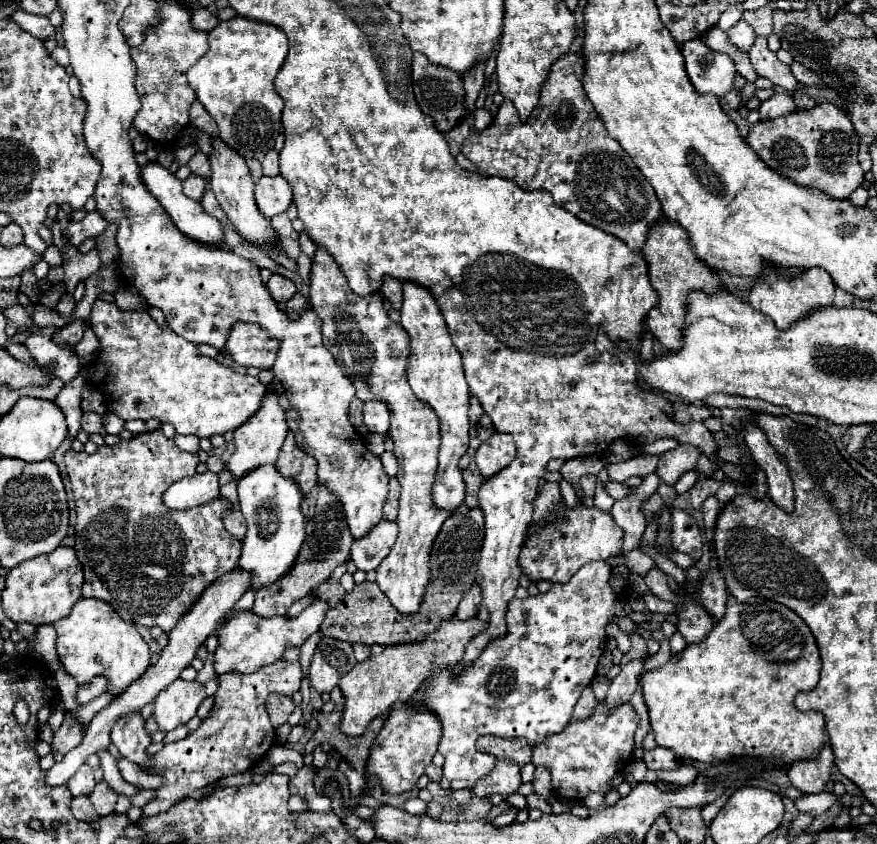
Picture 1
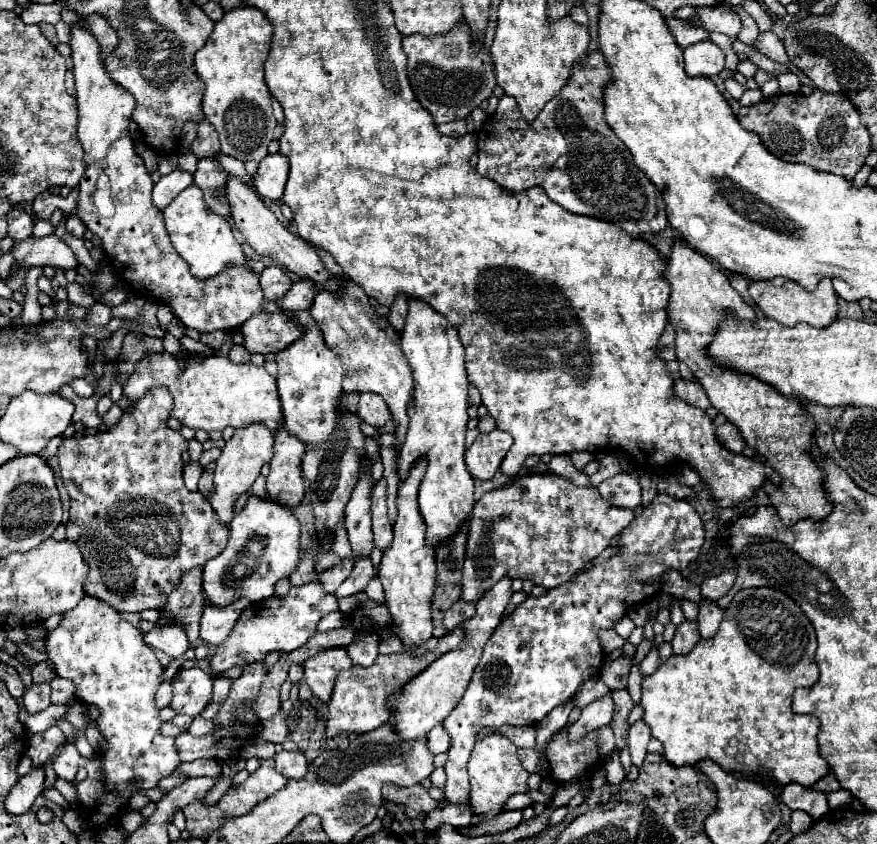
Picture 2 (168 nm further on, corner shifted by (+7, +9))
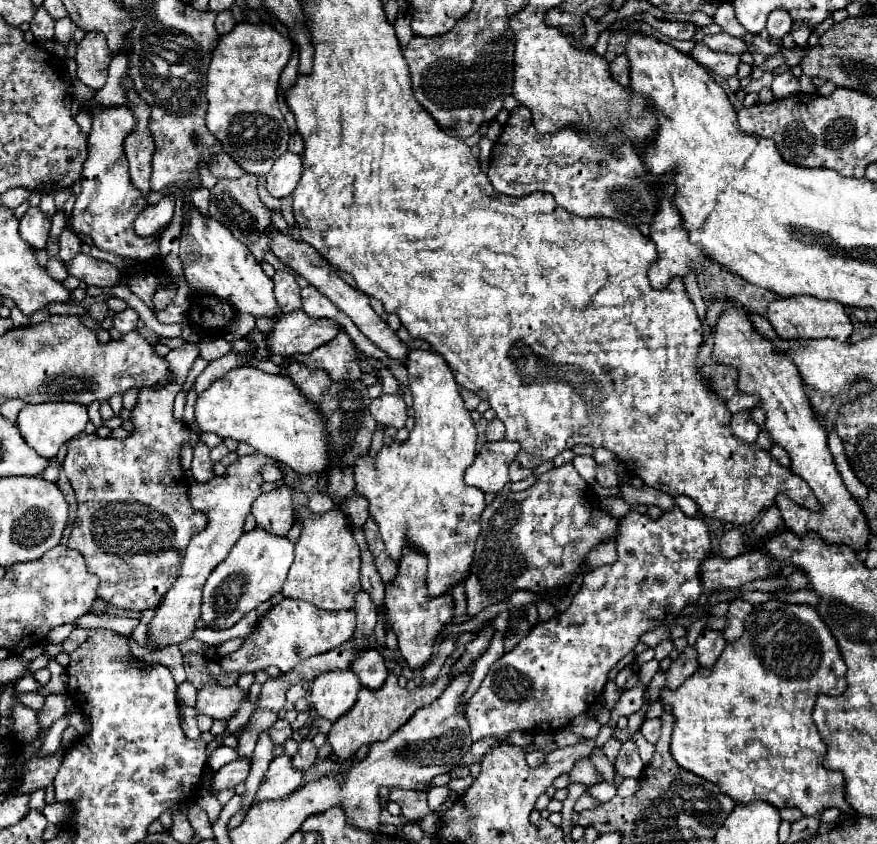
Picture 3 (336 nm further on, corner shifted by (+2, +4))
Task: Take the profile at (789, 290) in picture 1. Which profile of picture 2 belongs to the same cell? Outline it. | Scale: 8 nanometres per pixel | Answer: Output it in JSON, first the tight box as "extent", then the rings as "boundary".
{"extent":[750,278,838,328],"boundary":[[[786,278],[752,282],[750,296],[756,302],[756,306],[762,310],[764,316],[774,318],[784,326],[794,326],[798,322],[806,322],[814,328],[828,328],[828,324],[832,324],[832,320],[838,318],[838,296],[828,278],[824,278],[814,292],[806,292],[800,284],[786,280]]]}

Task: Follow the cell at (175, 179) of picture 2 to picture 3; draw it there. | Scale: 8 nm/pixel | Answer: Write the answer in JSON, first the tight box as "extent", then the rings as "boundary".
{"extent":[133,195,175,237],"boundary":[[[173,195],[161,197],[161,201],[155,205],[147,205],[143,209],[143,213],[135,219],[135,225],[133,225],[135,231],[141,237],[149,237],[149,235],[157,233],[159,229],[163,229],[171,221],[173,209],[175,209],[175,197]]]}

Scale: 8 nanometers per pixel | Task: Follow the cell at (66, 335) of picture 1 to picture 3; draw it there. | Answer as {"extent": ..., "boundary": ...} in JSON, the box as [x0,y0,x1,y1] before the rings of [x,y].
{"extent":[113,309,137,333],"boundary":[[[125,309],[121,313],[115,313],[113,317],[113,329],[117,329],[119,333],[129,333],[137,327],[137,313],[133,309]]]}

